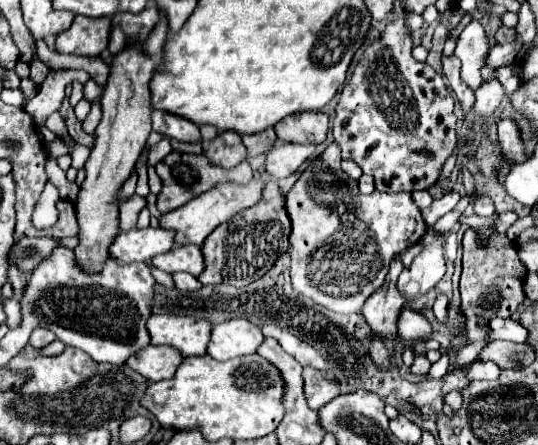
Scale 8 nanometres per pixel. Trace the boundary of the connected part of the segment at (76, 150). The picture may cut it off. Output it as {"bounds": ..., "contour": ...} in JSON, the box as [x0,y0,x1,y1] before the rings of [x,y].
{"bounds":[62,137,91,169],"contour":[[[66,137],[66,139],[62,139],[65,144],[68,144],[72,149],[72,163],[71,166],[77,169],[81,169],[84,167],[85,162],[87,161],[91,149],[84,145],[78,145],[78,143],[74,143],[70,137]]]}

